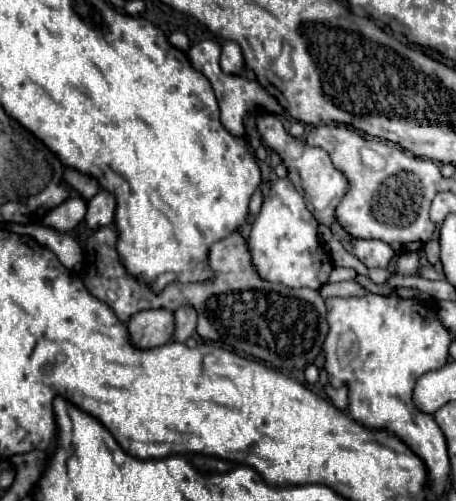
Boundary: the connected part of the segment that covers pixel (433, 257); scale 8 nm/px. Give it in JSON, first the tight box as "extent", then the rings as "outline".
{"extent":[423,241,439,265],"outline":[[[427,241],[427,245],[423,247],[423,251],[425,251],[425,257],[427,257],[427,261],[431,263],[431,265],[437,265],[439,263],[439,243],[437,241]]]}

